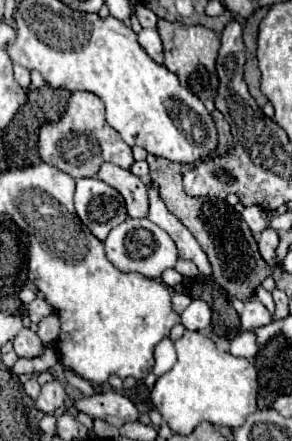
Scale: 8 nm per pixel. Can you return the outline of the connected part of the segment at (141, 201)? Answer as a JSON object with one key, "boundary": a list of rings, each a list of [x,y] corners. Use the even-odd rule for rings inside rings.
{"boundary":[[[104,164],[100,172],[96,174],[100,180],[108,182],[112,188],[116,188],[122,198],[126,200],[128,216],[132,218],[144,218],[148,214],[148,194],[138,176],[134,176],[130,170],[122,170],[116,164]]]}

